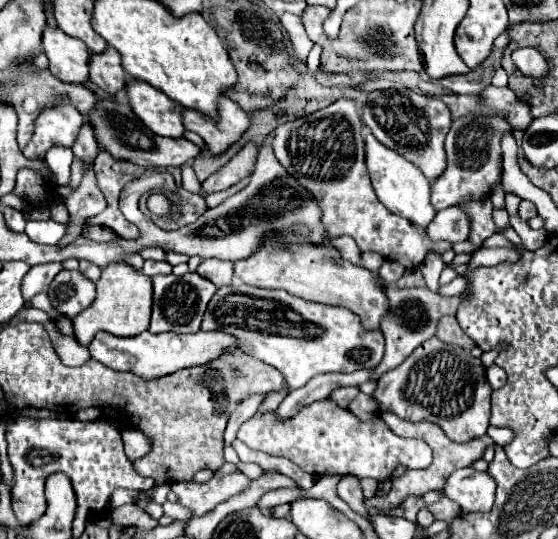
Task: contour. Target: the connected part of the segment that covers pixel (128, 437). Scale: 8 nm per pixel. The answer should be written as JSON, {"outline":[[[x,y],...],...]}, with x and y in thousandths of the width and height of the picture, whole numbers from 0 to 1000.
{"outline":[[[226,796],[219,803],[219,818],[222,818],[222,840],[233,855],[244,855],[251,844],[262,844],[269,833],[269,818],[244,796]]]}

